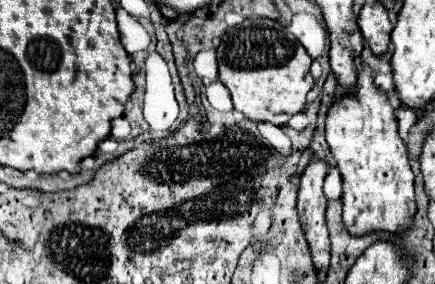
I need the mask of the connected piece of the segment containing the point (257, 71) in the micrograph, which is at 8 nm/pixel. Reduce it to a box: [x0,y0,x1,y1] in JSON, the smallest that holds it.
[218,18,314,126]

